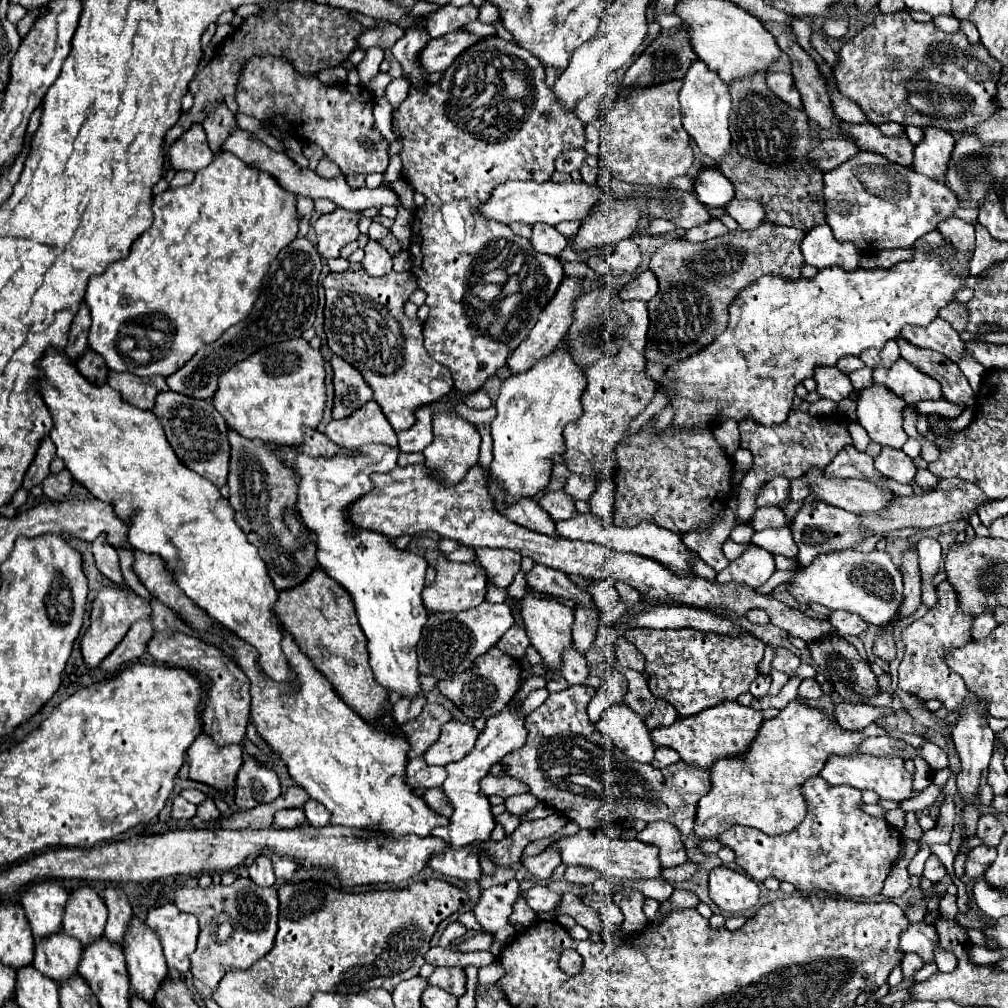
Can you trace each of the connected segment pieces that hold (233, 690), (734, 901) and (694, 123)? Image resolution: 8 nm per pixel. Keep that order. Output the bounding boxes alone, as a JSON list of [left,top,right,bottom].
[[148,632,250,744],[710,866,758,914],[680,60,732,160]]

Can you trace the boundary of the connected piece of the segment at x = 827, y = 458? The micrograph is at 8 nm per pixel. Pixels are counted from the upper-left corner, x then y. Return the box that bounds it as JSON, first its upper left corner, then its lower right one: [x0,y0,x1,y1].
[736,410,852,524]

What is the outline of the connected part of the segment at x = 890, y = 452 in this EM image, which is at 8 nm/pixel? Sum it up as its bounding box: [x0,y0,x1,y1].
[874,446,916,484]

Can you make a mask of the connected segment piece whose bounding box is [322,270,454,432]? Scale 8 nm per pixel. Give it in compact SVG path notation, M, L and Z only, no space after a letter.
M346 270L340 274L330 272L324 280L324 290L326 290L326 310L324 310L324 332L328 338L330 350L344 358L348 364L352 364L368 382L368 386L374 390L374 400L382 408L384 416L392 424L396 432L402 432L414 424L414 410L430 404L448 392L452 392L454 382L452 374L432 360L428 352L422 346L422 322L420 320L410 320L404 314L404 304L408 302L410 294L416 288L416 278L410 272L390 272L386 276L374 278L366 270Z

